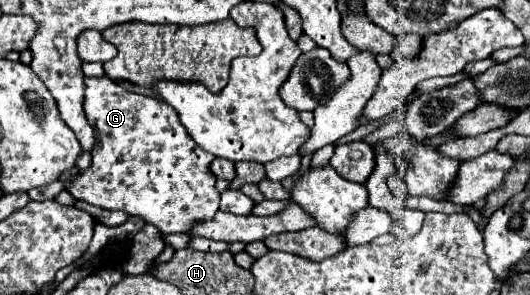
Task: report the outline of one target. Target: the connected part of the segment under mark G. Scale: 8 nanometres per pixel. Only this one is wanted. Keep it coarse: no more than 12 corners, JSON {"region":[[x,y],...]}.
{"region":[[85,79],[79,201],[185,233],[219,211],[175,109]]}

